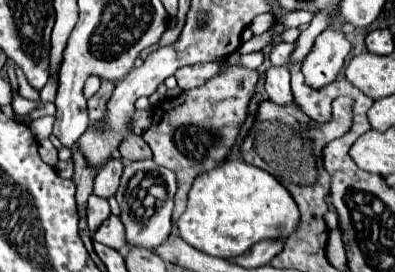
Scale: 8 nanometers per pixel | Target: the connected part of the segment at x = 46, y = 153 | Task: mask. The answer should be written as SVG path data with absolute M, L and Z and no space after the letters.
M45 139L45 141L39 143L39 155L41 155L41 159L43 159L47 165L51 165L51 167L55 167L55 163L59 161L59 159L57 159L57 149L53 147L53 143L51 143L49 139Z

